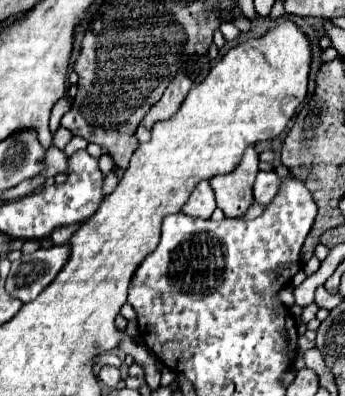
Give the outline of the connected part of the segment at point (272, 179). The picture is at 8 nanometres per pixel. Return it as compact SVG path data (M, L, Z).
M259 172L255 186L253 186L253 198L257 204L269 204L279 188L279 176L275 172Z

